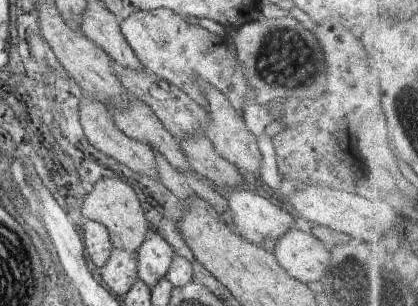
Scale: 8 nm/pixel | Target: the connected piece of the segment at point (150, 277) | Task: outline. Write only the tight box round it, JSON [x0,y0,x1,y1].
[136,228,175,287]

